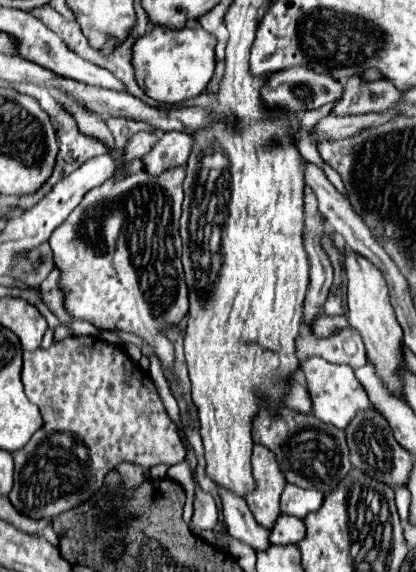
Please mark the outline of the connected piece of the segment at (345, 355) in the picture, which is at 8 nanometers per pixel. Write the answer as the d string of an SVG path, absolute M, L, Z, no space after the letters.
M345 328L323 339L313 334L300 335L295 341L295 346L296 355L301 362L312 356L325 358L335 364L349 364L351 368L361 368L367 362L363 340L353 328Z

